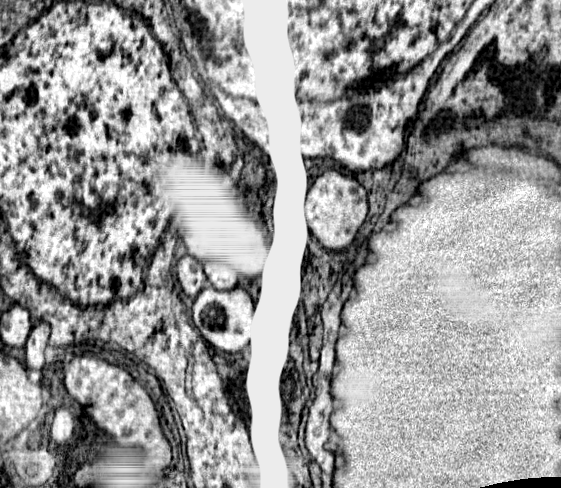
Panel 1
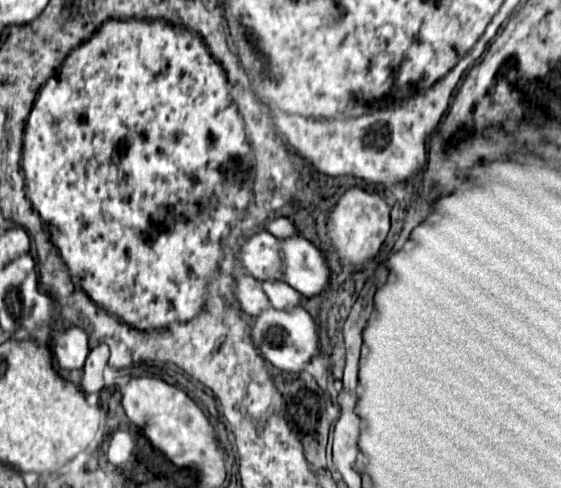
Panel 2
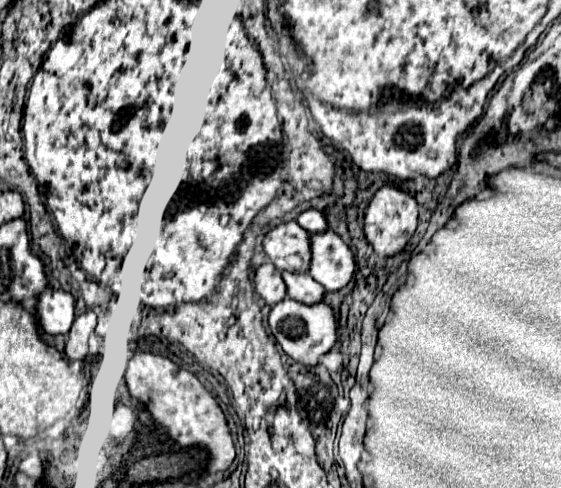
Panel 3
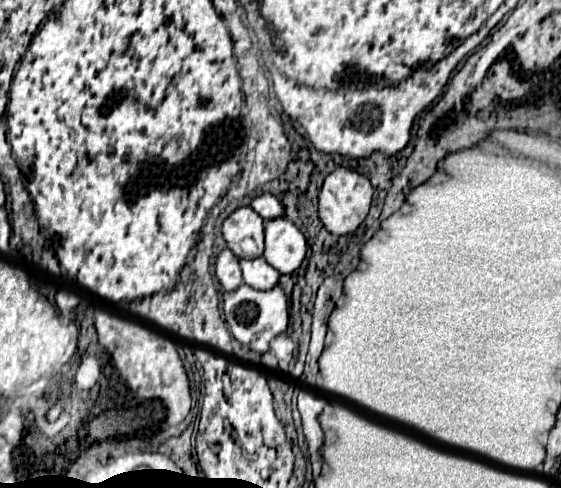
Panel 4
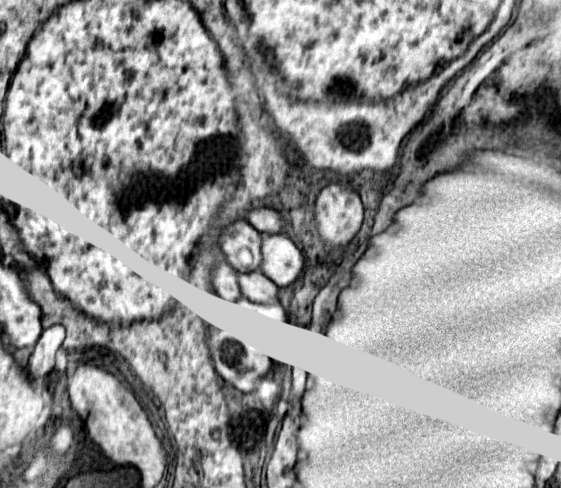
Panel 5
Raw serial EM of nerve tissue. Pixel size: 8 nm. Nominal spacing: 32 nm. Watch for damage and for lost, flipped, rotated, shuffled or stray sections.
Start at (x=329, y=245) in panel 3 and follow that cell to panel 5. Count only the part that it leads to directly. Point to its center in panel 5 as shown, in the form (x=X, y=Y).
(x=281, y=260)

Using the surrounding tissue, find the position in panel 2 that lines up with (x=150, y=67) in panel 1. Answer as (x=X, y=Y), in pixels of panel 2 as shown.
(x=206, y=86)

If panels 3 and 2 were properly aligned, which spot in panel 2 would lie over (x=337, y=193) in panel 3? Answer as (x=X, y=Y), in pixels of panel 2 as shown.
(x=305, y=199)

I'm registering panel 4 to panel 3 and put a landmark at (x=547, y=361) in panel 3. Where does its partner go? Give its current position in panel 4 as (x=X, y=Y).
(x=509, y=360)

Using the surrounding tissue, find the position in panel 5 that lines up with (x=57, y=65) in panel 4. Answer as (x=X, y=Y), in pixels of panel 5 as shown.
(x=52, y=74)

